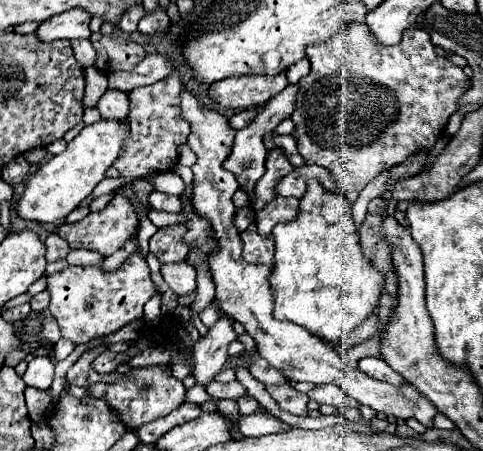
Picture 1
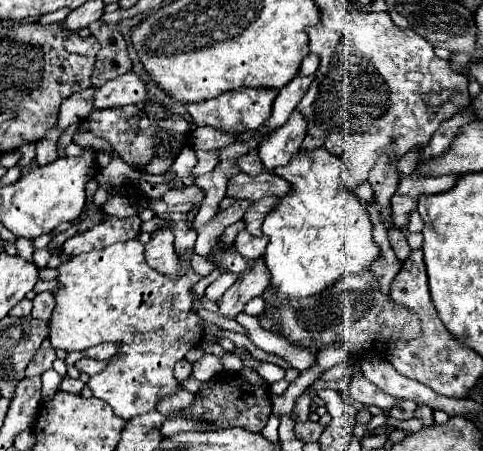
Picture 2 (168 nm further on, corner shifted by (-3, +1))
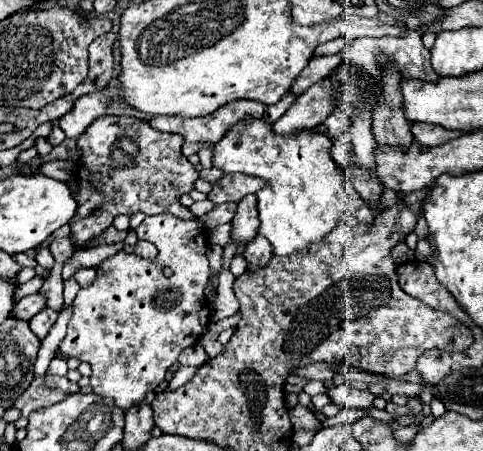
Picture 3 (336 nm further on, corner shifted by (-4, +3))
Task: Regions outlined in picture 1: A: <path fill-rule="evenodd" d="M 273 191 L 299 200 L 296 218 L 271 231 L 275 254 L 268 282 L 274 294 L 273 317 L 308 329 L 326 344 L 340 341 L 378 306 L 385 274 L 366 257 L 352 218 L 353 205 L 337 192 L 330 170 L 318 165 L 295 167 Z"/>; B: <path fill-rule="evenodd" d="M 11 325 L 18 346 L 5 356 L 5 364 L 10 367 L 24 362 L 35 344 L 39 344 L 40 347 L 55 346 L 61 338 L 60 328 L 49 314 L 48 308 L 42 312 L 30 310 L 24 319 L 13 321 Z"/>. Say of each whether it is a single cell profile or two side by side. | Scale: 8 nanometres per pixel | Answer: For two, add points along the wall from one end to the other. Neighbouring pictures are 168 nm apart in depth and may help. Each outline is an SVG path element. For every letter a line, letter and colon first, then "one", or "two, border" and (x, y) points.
A: two, border (336, 192), (328, 190), (316, 178), (312, 177), (306, 183), (305, 190), (298, 199)
B: one

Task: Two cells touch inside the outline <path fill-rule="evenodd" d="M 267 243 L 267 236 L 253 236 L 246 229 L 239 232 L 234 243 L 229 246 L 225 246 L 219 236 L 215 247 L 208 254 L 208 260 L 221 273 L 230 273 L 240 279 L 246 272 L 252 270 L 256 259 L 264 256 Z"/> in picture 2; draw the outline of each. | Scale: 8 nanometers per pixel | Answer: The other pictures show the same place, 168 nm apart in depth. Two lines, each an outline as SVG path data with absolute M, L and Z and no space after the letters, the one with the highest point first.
M248 230L239 232L234 240L234 246L243 257L249 259L258 259L264 256L264 250L267 248L268 237L265 235L253 236Z
M218 237L215 247L208 254L208 260L213 263L214 267L220 270L221 273L230 273L236 275L238 279L243 277L246 272L252 270L256 259L243 257L237 252L234 243L225 246L221 242L221 237Z

